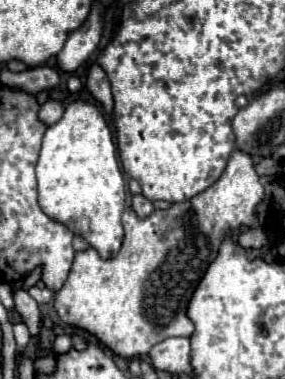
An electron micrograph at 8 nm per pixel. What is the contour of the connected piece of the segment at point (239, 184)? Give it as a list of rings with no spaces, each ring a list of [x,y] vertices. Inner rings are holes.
[[[233,151],[223,175],[203,193],[195,195],[191,201],[173,203],[169,209],[155,209],[149,217],[141,219],[133,209],[123,213],[125,239],[117,257],[101,259],[95,249],[75,253],[75,261],[71,265],[69,277],[65,285],[55,291],[55,311],[59,319],[71,327],[79,327],[93,337],[97,337],[105,347],[109,347],[119,357],[131,361],[137,357],[145,357],[149,349],[169,337],[191,337],[195,327],[187,317],[187,307],[191,295],[195,293],[199,281],[203,279],[207,267],[217,257],[221,243],[229,235],[233,227],[247,223],[249,229],[259,225],[255,215],[255,205],[263,199],[263,185],[259,183],[259,175],[255,173],[253,159],[243,151]]]

